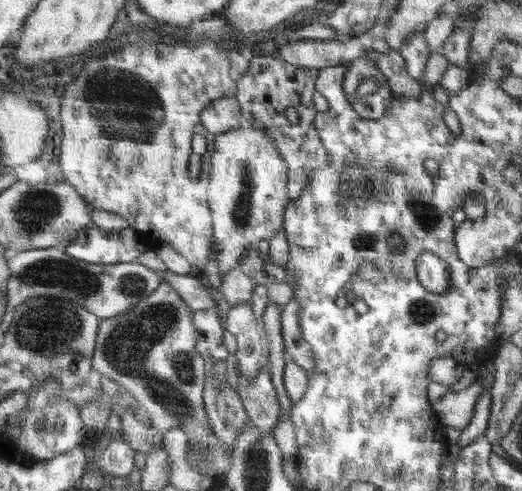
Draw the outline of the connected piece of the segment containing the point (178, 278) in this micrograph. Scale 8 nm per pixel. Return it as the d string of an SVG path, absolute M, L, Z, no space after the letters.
M168 270L159 273L161 281L167 282L193 311L216 309L218 312L218 305L210 295L210 288L202 285L196 277L174 274Z

